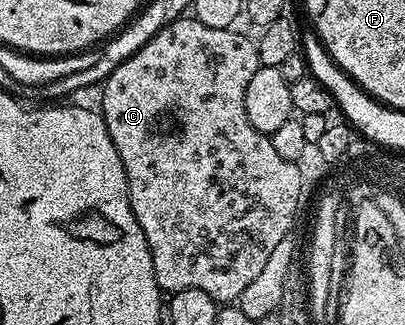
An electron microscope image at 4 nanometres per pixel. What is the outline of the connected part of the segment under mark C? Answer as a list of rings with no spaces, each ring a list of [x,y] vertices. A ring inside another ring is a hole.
[[[193,16],[179,18],[176,22],[171,22],[165,28],[161,28],[161,32],[157,32],[157,36],[150,38],[146,44],[132,56],[132,58],[126,58],[126,60],[124,60],[123,63],[112,72],[106,82],[102,83],[101,86],[101,90],[103,90],[103,106],[101,105],[101,113],[105,120],[105,124],[107,125],[109,136],[117,148],[117,156],[121,156],[121,164],[125,168],[125,176],[127,177],[127,195],[129,196],[131,207],[133,208],[133,216],[137,216],[137,224],[141,224],[141,232],[145,232],[145,240],[151,249],[151,255],[153,256],[153,272],[155,273],[155,279],[157,280],[160,291],[176,294],[185,288],[201,288],[201,292],[209,292],[209,296],[213,296],[216,303],[219,304],[231,304],[239,299],[245,288],[247,288],[248,285],[260,275],[260,271],[264,270],[264,265],[268,263],[273,248],[284,239],[287,233],[296,229],[297,225],[295,225],[295,217],[299,214],[299,197],[305,192],[305,185],[303,184],[301,174],[298,171],[297,162],[284,160],[284,158],[282,158],[273,148],[270,137],[261,132],[257,132],[257,128],[253,128],[253,124],[249,124],[249,120],[245,116],[245,88],[249,88],[249,80],[253,80],[253,72],[259,70],[259,48],[252,39],[250,42],[245,35],[238,34],[237,31],[238,29],[235,28],[229,30],[209,28],[206,24],[198,22]]]

